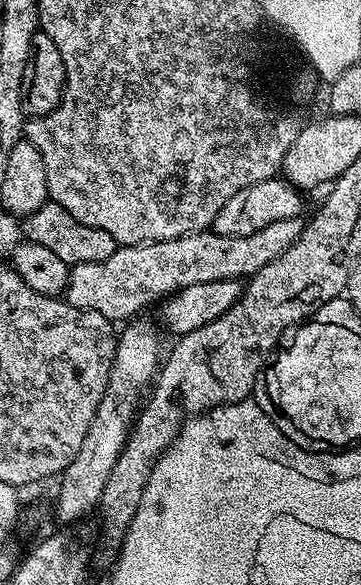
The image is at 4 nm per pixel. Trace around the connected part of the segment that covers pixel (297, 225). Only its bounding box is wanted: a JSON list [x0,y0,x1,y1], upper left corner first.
[63,218,303,321]

